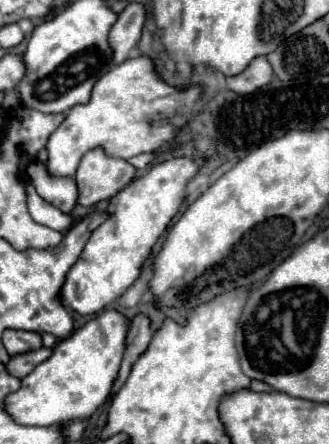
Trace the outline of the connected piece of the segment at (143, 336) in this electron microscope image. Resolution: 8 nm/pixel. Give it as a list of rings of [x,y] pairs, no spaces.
[[[136,314],[132,318],[132,326],[128,330],[128,336],[126,336],[126,354],[124,354],[124,360],[122,360],[122,368],[120,368],[120,374],[118,374],[118,380],[114,382],[114,390],[112,394],[118,392],[118,388],[126,382],[128,374],[130,374],[130,368],[132,364],[138,360],[138,356],[148,348],[150,340],[152,340],[152,328],[150,328],[150,318],[144,316],[144,314]]]

